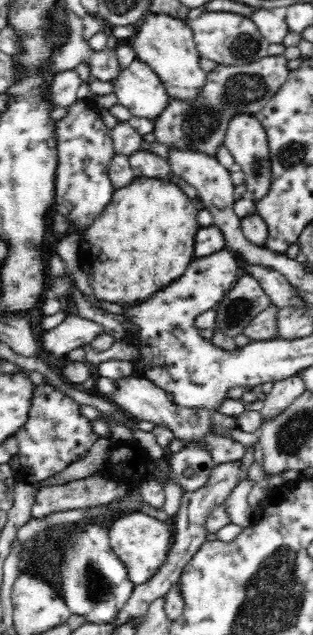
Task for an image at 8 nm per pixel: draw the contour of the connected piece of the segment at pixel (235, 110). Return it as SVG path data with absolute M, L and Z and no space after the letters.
M283 55L266 56L262 60L244 66L218 65L206 72L206 82L198 98L184 102L182 98L172 98L166 109L152 120L156 143L170 151L198 151L200 154L217 158L218 151L225 145L225 137L230 127L230 119L236 115L256 116L282 88L288 79L290 69Z

